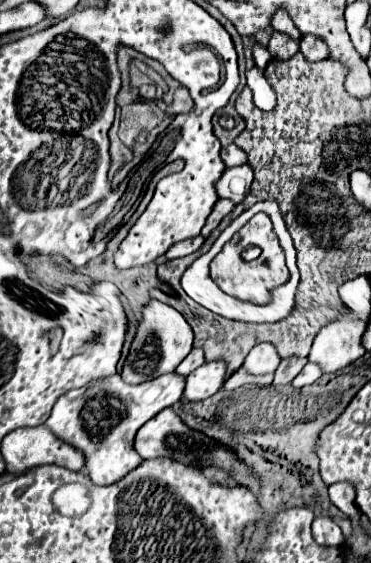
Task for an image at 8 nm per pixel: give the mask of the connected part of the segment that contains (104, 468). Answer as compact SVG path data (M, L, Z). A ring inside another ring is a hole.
M177 372L153 378L149 382L131 386L119 374L95 380L85 388L67 390L61 394L51 410L45 426L57 436L79 448L85 454L85 472L97 486L109 486L139 466L141 456L133 448L135 432L159 414L163 408L179 402L185 388L185 378Z

